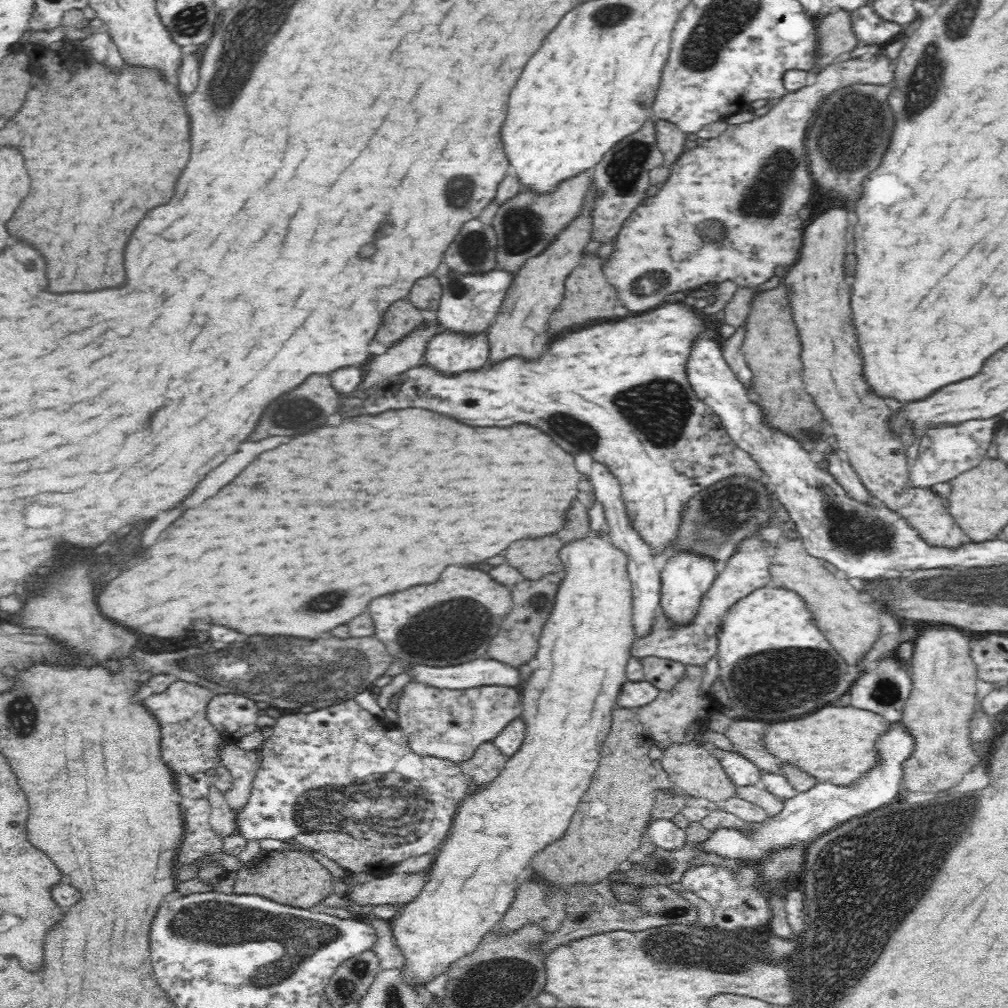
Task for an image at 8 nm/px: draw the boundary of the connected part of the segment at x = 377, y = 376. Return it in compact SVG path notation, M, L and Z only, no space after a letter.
M435 322L422 324L417 330L396 342L394 346L388 347L386 354L372 356L368 376L364 378L364 386L370 384L382 384L388 376L400 374L422 360L425 344L432 336L440 334L437 331Z

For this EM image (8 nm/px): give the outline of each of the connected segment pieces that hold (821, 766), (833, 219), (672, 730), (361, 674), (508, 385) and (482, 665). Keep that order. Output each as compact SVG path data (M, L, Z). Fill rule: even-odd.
M828 706L794 722L772 724L764 734L764 744L783 764L796 764L818 780L844 787L854 784L862 774L879 764L876 742L892 726L893 723L884 722L884 718L872 712L850 706Z
M828 206L824 210L820 210L818 214L812 216L812 220L806 222L804 226L804 232L802 232L802 238L800 242L800 250L797 254L797 259L795 263L792 263L788 266L785 276L779 279L783 285L788 289L790 304L791 304L791 313L793 316L793 321L797 326L797 331L799 332L799 339L801 340L801 353L800 358L803 364L802 376L803 383L805 384L805 391L813 398L813 401L816 403L816 406L820 409L822 413L822 418L833 426L833 433L836 440L838 441L839 449L848 456L852 468L855 470L855 473L859 476L861 483L866 486L868 492L870 492L878 502L886 505L888 508L892 509L894 512L900 513L900 516L903 516L909 525L912 525L919 533L921 537L924 537L928 541L928 544L933 545L944 545L948 547L956 547L959 544L962 544L964 541L970 541L969 538L964 534L964 531L961 528L957 527L957 524L954 522L952 515L948 512L948 503L947 499L941 497L938 493L935 493L931 487L917 487L910 483L909 470L908 470L908 460L906 460L906 446L902 443L900 435L896 433L896 430L892 428L892 416L894 412L884 404L884 400L872 396L872 393L868 391L867 384L861 378L861 368L860 368L860 352L856 352L856 332L852 328L852 312L850 312L850 302L848 302L848 296L850 296L850 286L846 284L846 276L844 276L844 268L842 268L842 258L844 258L844 248L846 248L846 234L848 230L848 212L846 208L842 206Z
M684 665L684 672L669 691L660 691L658 697L649 704L634 710L636 719L641 723L642 731L647 735L650 746L666 751L676 744L690 742L688 730L700 720L709 720L714 714L722 714L726 706L712 695L702 694L705 666Z
M326 634L311 642L276 640L276 636L269 636L268 640L233 642L224 650L212 654L211 658L210 655L204 655L200 648L188 648L184 652L142 654L140 674L148 672L152 676L174 676L176 680L208 688L214 695L218 694L220 685L222 688L236 688L238 694L248 698L252 696L254 702L260 700L258 694L266 694L286 702L296 702L300 706L330 706L336 705L336 700L348 701L348 696L356 697L358 693L373 690L372 684L384 676L390 665L400 662L374 635L342 640Z
M674 302L638 316L628 316L614 324L592 326L568 334L554 342L542 360L532 364L504 360L486 372L468 372L456 378L442 378L426 368L412 368L404 372L404 376L390 380L384 388L376 388L364 400L364 410L368 414L378 414L390 408L428 408L456 416L474 426L508 428L512 424L530 424L548 434L570 454L588 452L594 462L604 464L620 482L622 500L626 502L632 525L644 542L652 546L653 554L662 563L666 559L665 546L676 534L682 506L694 493L728 475L748 475L758 481L766 480L754 459L728 436L720 417L698 398L686 378L686 364L696 338L708 330L706 322L710 320L702 320L686 304Z
M476 658L474 662L446 667L411 666L407 670L413 680L438 688L466 690L484 685L519 687L523 681L520 670L497 659Z

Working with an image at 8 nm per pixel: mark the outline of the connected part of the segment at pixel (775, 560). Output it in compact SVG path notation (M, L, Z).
M801 538L783 539L769 558L770 585L797 592L808 602L808 608L812 610L818 628L822 628L822 634L854 670L876 644L882 610L876 608L880 606L876 602L860 600L860 592L847 579L834 578L835 575L828 571L825 563L826 560L816 558L806 550Z

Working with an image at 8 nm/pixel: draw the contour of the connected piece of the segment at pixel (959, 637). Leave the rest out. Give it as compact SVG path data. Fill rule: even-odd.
M934 626L917 635L914 653L908 663L912 678L912 691L903 709L900 724L911 736L913 749L902 764L902 786L906 790L924 790L924 792L940 792L952 788L966 772L978 764L978 758L984 758L982 752L972 748L970 740L969 722L975 710L979 708L976 701L977 688L976 666L970 659L970 642L972 637L950 626Z

